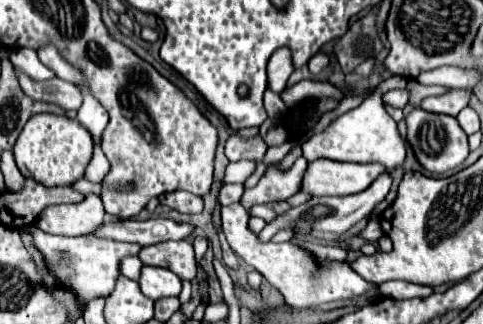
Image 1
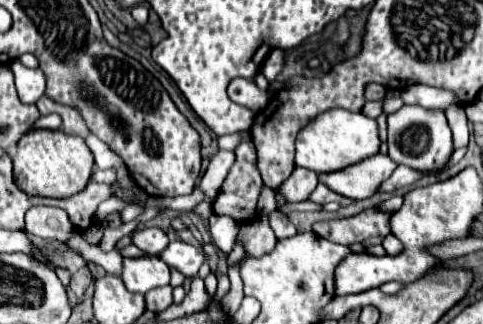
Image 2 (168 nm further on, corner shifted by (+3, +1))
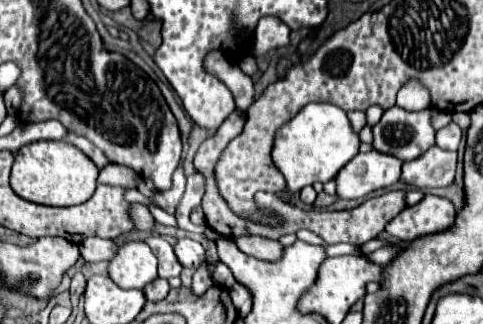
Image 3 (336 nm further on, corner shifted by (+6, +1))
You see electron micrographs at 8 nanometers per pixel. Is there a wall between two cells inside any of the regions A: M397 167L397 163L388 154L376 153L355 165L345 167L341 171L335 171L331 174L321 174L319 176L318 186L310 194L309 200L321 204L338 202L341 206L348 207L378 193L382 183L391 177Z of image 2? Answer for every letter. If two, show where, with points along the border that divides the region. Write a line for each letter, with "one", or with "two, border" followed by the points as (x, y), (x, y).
A: two, border (319, 182), (323, 182), (337, 194), (357, 201)

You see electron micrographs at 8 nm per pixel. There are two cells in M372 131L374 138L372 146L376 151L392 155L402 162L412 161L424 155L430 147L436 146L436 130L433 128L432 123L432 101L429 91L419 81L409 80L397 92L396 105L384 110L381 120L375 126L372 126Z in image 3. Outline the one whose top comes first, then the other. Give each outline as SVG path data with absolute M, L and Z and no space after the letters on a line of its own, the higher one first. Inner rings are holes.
M409 80L403 85L396 96L396 104L407 111L421 111L432 108L429 91L417 80Z
M396 104L394 107L384 110L381 120L372 126L372 131L374 150L392 155L402 162L417 159L424 155L430 147L436 146L436 130L432 123L432 108L407 111Z

